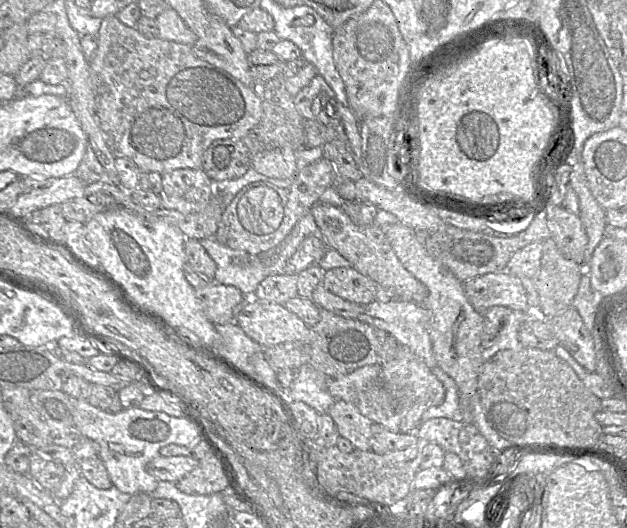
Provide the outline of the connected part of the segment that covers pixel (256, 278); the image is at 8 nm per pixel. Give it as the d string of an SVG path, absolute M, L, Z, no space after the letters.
M214 236L200 240L216 264L215 282L238 288L252 297L258 285L269 275L269 257L257 257L222 245Z

